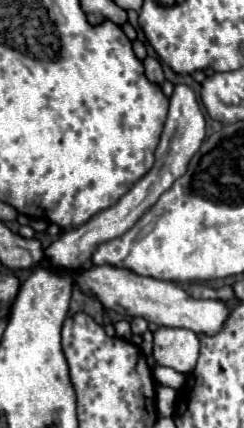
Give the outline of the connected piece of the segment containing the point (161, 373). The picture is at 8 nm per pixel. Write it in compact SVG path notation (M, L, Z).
M157 366L155 368L155 378L163 384L163 386L171 386L171 388L179 388L185 380L183 374L175 372L175 370L169 370L169 368L163 368L163 366Z

